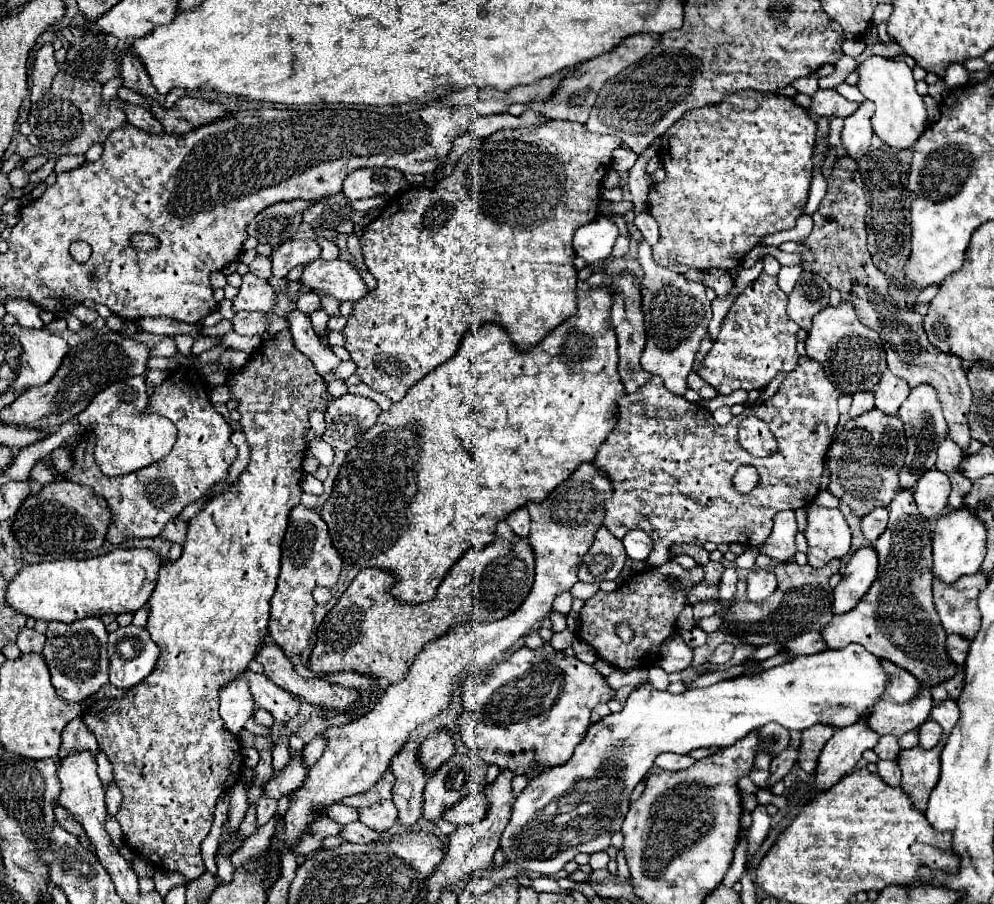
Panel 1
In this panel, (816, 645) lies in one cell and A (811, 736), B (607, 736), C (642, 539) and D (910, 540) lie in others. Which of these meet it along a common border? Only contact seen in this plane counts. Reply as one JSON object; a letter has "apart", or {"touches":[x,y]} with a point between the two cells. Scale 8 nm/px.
{"A":"apart","B":{"touches":[812,653]},"C":"apart","D":{"touches":[823,640]}}

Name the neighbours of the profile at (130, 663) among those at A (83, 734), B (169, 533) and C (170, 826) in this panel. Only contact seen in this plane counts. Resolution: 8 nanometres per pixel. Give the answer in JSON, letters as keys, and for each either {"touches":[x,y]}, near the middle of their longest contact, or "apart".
{"A":"apart","B":"apart","C":{"touches":[155,663]}}

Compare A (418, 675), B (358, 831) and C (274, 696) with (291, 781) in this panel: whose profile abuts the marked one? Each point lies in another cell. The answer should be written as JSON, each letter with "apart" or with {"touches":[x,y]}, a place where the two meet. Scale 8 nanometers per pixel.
{"A":{"touches":[303,781]},"B":"apart","C":"apart"}

